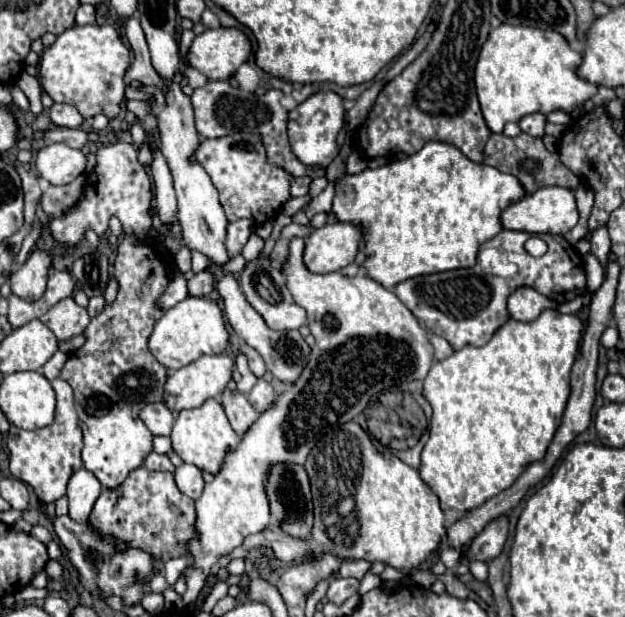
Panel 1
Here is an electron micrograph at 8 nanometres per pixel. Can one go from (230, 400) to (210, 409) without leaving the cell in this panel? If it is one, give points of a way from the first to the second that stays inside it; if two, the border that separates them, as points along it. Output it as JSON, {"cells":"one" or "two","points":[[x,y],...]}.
{"cells":"two","points":[[217,398],[226,412],[232,429],[241,436]]}

